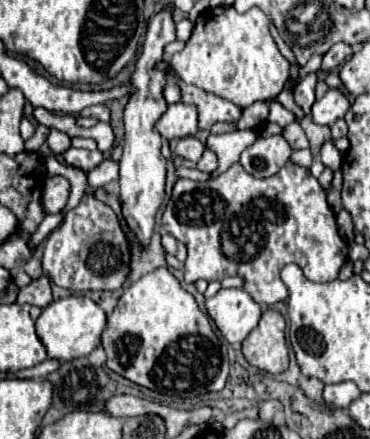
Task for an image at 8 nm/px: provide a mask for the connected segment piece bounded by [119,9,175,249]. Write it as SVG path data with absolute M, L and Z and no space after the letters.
M163 9L151 19L141 57L131 75L131 83L137 87L137 93L129 97L129 103L125 107L125 143L123 143L123 157L119 163L119 185L121 185L119 201L121 201L123 217L129 229L135 233L135 239L141 249L145 249L151 241L155 215L163 201L163 191L165 191L165 157L161 155L161 135L155 131L153 125L167 109L167 103L161 93L163 87L167 85L167 75L163 71L155 71L155 65L163 59L163 47L171 41L175 41L175 23L169 9Z

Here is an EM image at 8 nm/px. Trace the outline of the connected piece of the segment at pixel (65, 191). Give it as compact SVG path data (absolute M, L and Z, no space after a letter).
M61 175L49 177L43 185L43 207L47 213L57 213L65 207L69 197L69 181Z

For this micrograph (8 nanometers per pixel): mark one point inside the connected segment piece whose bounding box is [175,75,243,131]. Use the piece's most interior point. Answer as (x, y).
(211, 108)

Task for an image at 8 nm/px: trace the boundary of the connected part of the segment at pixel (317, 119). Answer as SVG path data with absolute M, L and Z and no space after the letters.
M329 89L323 99L315 101L311 107L313 123L317 125L333 125L339 117L343 117L349 109L347 97L339 89Z

